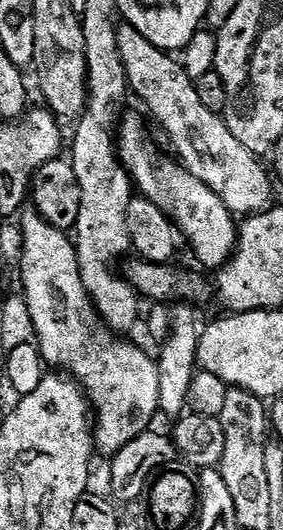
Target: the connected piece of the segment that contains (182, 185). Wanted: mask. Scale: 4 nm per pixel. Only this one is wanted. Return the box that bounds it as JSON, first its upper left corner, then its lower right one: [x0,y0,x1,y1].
[116,116,239,270]

